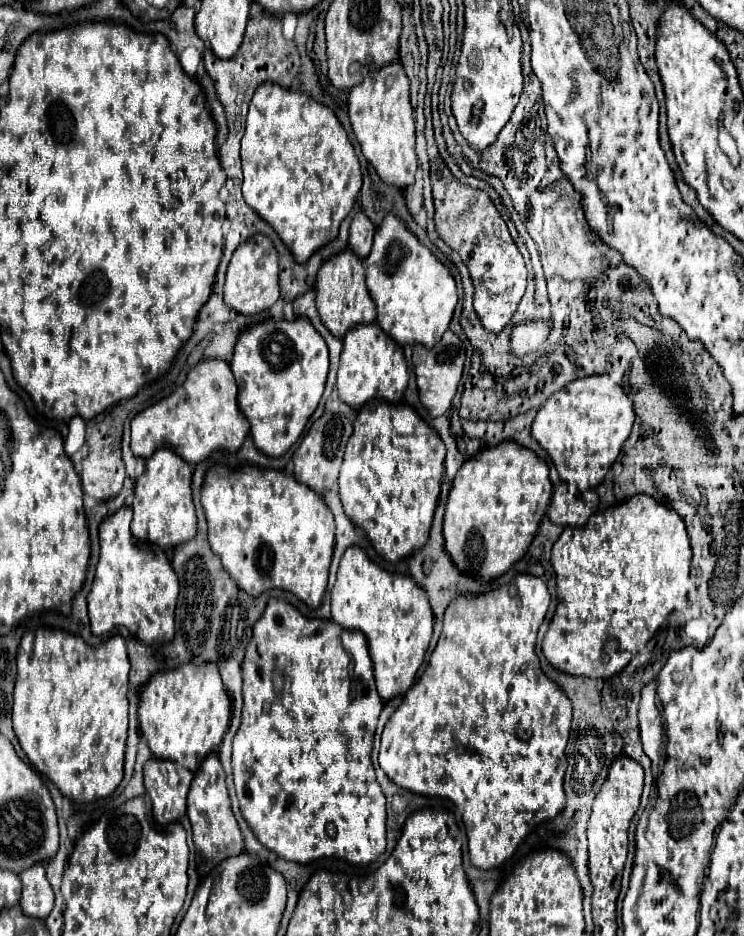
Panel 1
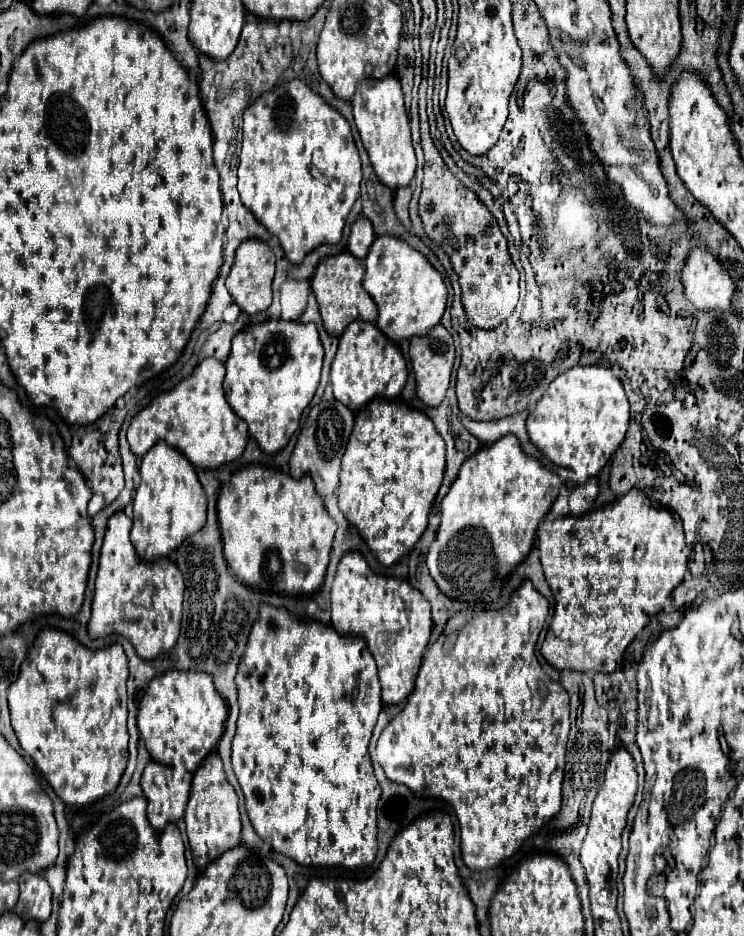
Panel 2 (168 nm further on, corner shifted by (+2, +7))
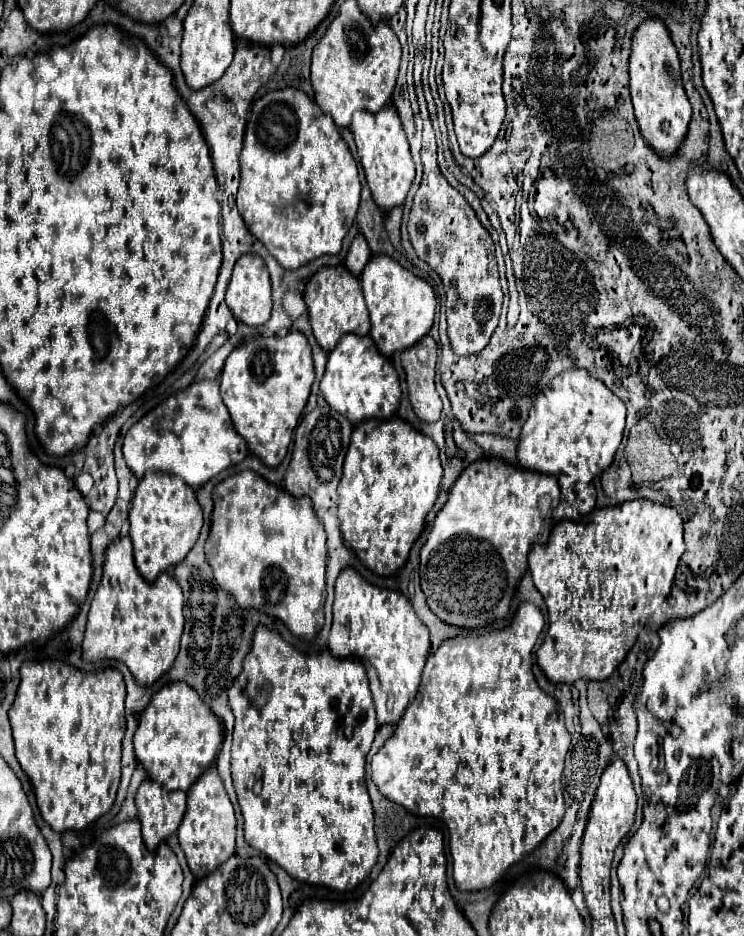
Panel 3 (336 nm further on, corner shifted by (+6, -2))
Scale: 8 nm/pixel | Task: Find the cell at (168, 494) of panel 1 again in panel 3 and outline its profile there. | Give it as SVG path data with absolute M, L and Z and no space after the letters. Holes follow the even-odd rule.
M153 471L145 473L145 477L139 481L129 509L129 523L135 567L141 573L141 577L149 583L155 581L159 573L167 571L169 567L185 559L203 527L203 513L189 485L175 483L171 475Z

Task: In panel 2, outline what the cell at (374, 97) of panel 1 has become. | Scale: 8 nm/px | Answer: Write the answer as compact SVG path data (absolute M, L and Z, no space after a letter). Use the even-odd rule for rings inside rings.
M387 76L383 80L361 82L357 88L357 96L353 96L351 100L351 106L361 142L369 154L377 178L391 190L409 186L415 176L415 150L411 144L409 118L403 106L399 80L395 76Z

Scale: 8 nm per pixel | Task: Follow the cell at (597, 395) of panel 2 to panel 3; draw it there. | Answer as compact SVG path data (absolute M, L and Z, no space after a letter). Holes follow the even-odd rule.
M569 369L557 375L549 383L549 387L537 397L533 409L529 411L529 419L521 429L517 457L521 467L525 469L549 475L577 473L577 481L587 485L601 473L603 469L603 463L599 461L601 457L605 457L605 469L613 463L615 453L623 439L623 429L625 429L625 403L603 381L591 377L585 369Z

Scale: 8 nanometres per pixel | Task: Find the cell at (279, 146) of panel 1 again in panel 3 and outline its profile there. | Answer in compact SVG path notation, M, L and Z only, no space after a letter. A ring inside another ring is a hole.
M287 87L269 91L253 103L239 153L239 169L239 215L281 267L297 269L321 255L335 255L341 251L343 237L353 225L359 207L359 171L347 143L339 135L333 117L321 111L321 107L301 89Z

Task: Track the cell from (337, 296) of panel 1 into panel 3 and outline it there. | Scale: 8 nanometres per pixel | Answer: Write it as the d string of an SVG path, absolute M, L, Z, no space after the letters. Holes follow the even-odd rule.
M343 265L321 267L307 281L303 297L305 297L307 309L309 309L313 335L325 351L331 351L345 333L369 335L369 315L367 315L367 309L365 309L365 301L361 297L359 279L353 277Z

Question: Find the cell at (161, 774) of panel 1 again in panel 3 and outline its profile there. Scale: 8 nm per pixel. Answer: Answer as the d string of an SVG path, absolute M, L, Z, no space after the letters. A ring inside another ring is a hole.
M145 779L137 789L135 803L143 829L143 841L149 851L155 851L161 841L173 835L187 809L185 791L169 791L161 783Z

